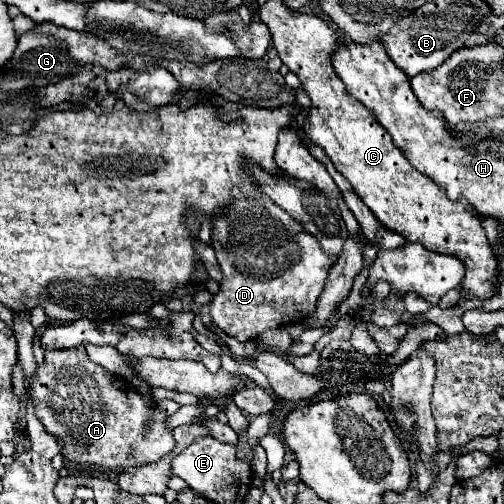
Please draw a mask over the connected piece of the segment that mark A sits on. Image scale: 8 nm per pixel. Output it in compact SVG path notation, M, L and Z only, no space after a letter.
M85 346L45 352L45 362L37 368L31 382L31 398L35 402L39 420L45 424L45 430L59 440L61 454L73 464L125 472L157 462L175 448L173 430L167 426L165 416L137 390L133 390L127 380L107 372L99 364L93 364L85 352Z

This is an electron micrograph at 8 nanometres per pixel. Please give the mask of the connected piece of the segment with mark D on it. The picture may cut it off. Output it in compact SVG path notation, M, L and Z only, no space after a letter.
M233 188L233 204L213 222L211 246L223 270L223 282L219 286L221 290L211 302L211 316L213 322L229 336L237 338L239 342L247 342L257 338L267 328L281 328L315 312L317 298L327 280L327 270L331 268L331 260L321 250L319 242L269 196L261 194L259 198L249 200L237 188Z

